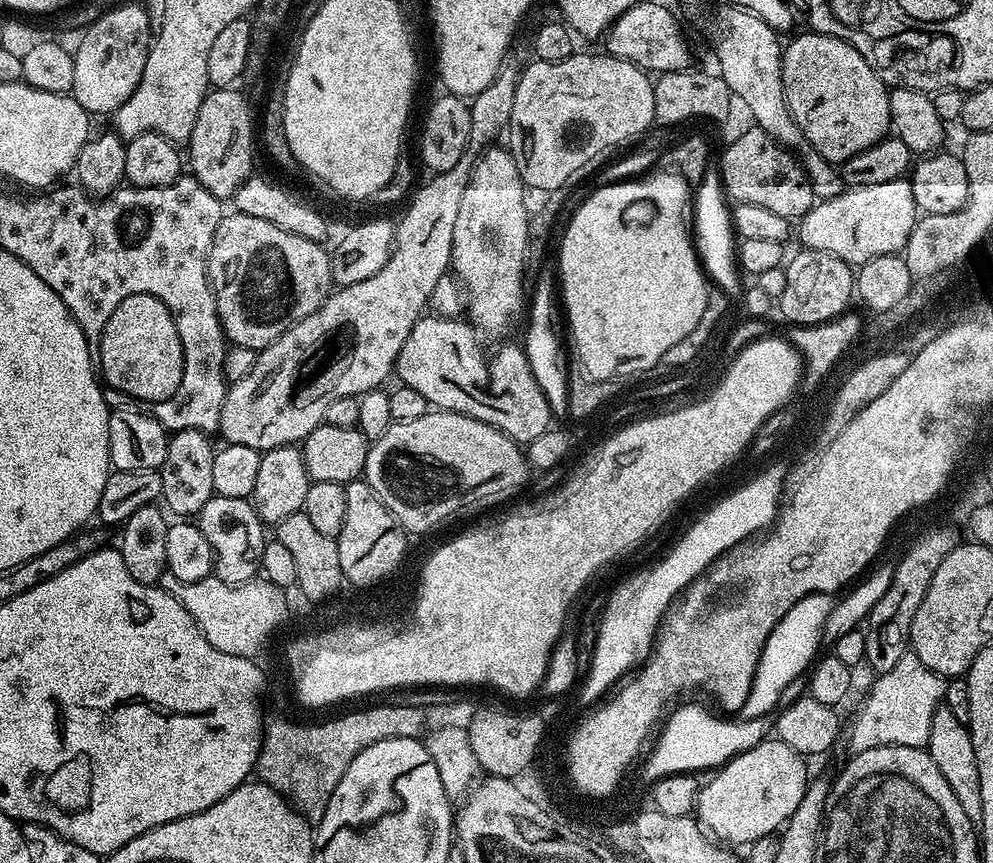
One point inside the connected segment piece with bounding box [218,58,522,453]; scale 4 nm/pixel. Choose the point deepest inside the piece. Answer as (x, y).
(348, 347)

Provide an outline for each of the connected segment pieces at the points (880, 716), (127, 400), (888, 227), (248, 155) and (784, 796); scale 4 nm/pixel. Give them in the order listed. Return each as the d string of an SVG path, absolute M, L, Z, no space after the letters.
M910 650L906 654L902 654L902 658L898 658L898 662L892 669L879 673L875 679L872 689L868 692L868 697L864 700L864 705L857 710L856 717L852 720L852 729L849 732L847 729L846 740L848 736L849 753L855 754L862 750L874 750L879 744L927 749L930 724L937 708L941 707L946 696L946 693L944 694L945 677L936 676L934 670L922 666L922 658L918 658Z
M136 296L126 298L126 302L120 306L120 310L110 320L108 329L104 331L106 352L102 361L103 367L112 368L116 364L116 380L124 388L132 388L132 392L120 392L116 396L115 403L122 408L132 408L136 412L145 412L148 408L160 408L162 404L170 404L178 394L182 394L182 386L188 376L188 346L184 342L182 332L184 328L178 326L172 312L168 312L160 302Z
M901 178L878 186L848 188L828 200L820 200L800 217L798 227L804 248L822 250L842 258L847 264L859 266L870 262L870 258L903 253L917 219L912 181Z
M235 87L212 88L198 106L198 118L194 118L194 130L186 141L186 164L214 198L231 201L232 195L253 175L252 168L252 108Z
M765 738L752 749L737 753L709 784L701 787L695 819L705 833L728 846L747 846L758 838L773 835L783 829L806 794L810 775L804 764L807 764L805 757L790 746L775 738Z

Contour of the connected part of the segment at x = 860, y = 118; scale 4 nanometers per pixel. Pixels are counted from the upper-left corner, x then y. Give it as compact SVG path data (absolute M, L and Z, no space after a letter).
M811 30L795 36L791 37L793 40L789 44L787 41L780 58L782 86L788 109L794 122L798 122L805 141L812 144L814 150L822 154L822 158L831 160L837 166L843 165L854 154L874 146L889 135L892 127L888 101L890 89L882 82L882 78L878 78L878 74L874 74L870 62L845 40L839 40L837 36L823 36L821 32Z

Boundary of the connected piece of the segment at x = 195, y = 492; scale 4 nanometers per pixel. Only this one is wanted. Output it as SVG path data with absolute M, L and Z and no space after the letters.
M197 428L174 432L168 437L166 462L158 471L162 478L162 504L173 517L199 517L202 506L206 506L206 502L210 502L214 495L213 467L216 448L208 440L211 440L209 433L200 432Z

